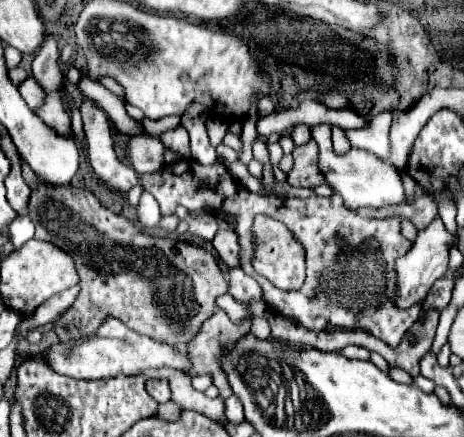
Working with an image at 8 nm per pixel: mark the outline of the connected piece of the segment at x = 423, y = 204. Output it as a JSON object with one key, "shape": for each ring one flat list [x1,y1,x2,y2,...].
{"shape":[[427,194,427,196,419,198,413,204,401,204,401,206,395,206,395,208,373,210,373,212,369,212,369,216,373,216,373,218,385,218,385,216,407,218,407,220,411,220,415,224,417,230,423,230,423,228,429,226,433,218,437,218,437,204]]}

